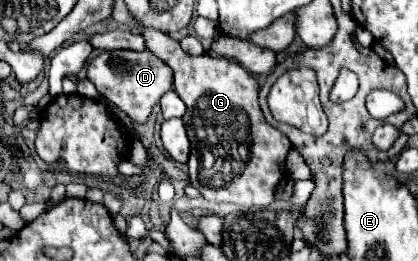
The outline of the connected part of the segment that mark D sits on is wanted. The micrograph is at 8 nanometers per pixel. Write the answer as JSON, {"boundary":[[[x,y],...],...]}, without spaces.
{"boundary":[[[104,50],[88,64],[86,78],[96,86],[100,96],[104,96],[116,108],[126,112],[132,118],[132,122],[146,122],[160,96],[172,88],[172,70],[150,50]]]}

